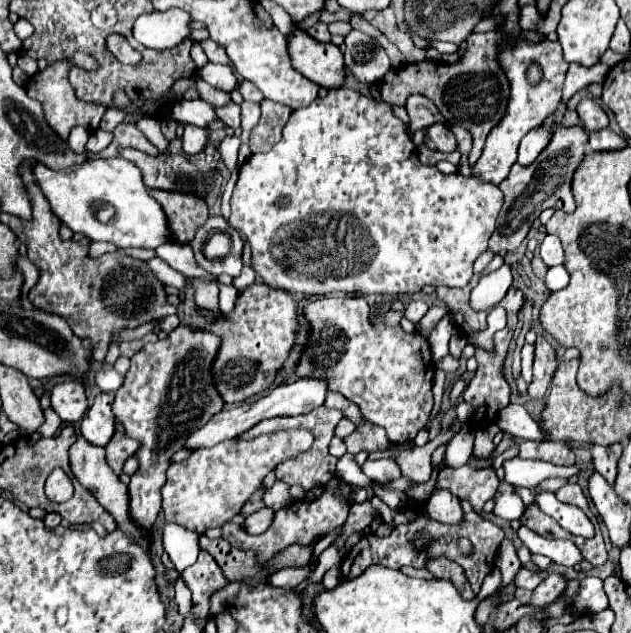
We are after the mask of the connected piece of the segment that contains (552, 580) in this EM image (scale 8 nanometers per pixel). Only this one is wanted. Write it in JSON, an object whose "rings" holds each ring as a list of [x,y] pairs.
{"rings":[[[548,574],[544,578],[544,582],[532,592],[532,598],[526,604],[534,606],[534,608],[540,608],[540,606],[546,606],[546,604],[554,602],[556,598],[562,596],[564,582],[566,582],[566,578],[562,574]]]}

